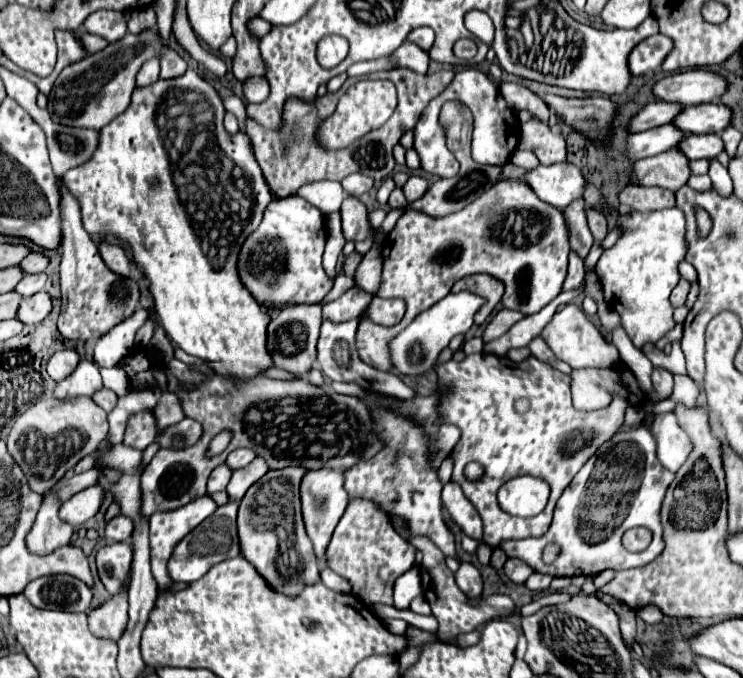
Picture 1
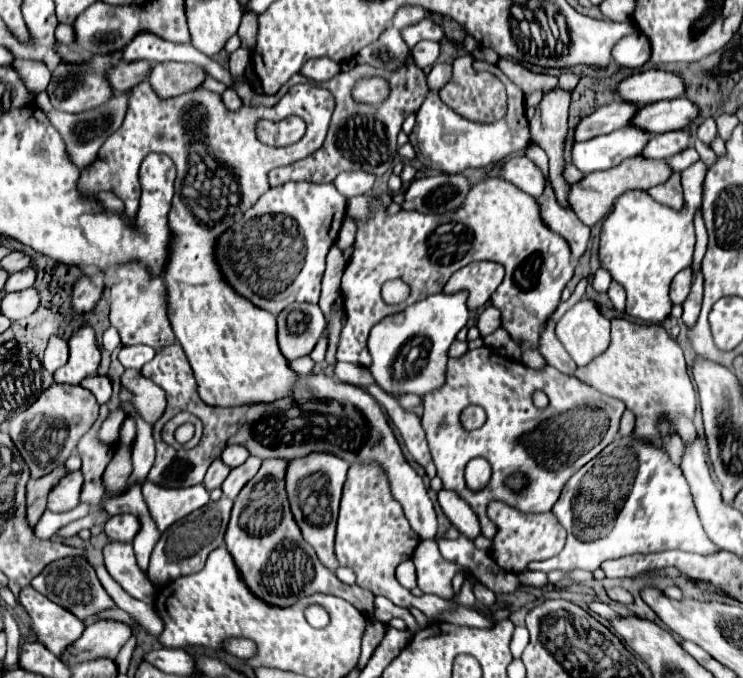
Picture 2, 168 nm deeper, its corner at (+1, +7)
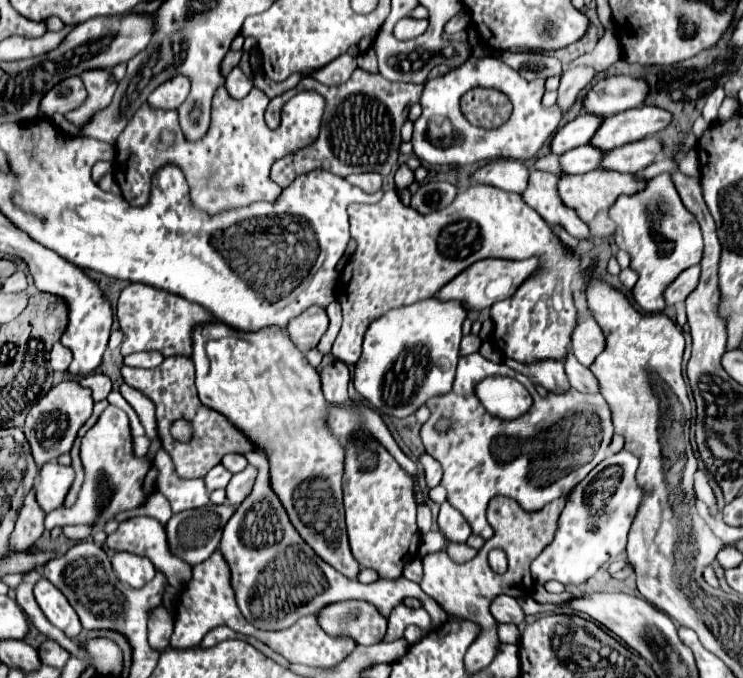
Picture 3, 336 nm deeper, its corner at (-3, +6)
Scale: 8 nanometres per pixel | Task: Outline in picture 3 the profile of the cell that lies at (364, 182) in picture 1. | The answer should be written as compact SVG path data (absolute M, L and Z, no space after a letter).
M359 173L359 175L347 177L347 181L357 185L357 187L361 187L367 193L375 193L375 191L381 189L381 177L379 177L379 173Z

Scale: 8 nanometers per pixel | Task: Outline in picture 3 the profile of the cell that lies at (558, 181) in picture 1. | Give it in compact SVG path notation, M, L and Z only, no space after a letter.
M497 159L481 167L473 175L473 181L487 183L487 185L493 185L505 191L513 191L513 193L523 193L529 185L529 169L523 161Z

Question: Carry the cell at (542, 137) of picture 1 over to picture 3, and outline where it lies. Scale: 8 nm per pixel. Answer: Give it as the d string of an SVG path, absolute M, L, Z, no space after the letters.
M577 67L577 69L563 73L561 85L557 89L557 93L559 93L557 105L563 113L567 113L571 109L571 105L575 103L579 93L591 83L593 77L595 77L595 71L591 67Z

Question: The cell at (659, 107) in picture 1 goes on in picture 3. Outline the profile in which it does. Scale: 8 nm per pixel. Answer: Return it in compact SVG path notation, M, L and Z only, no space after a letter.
M581 113L577 119L569 121L565 127L561 127L557 131L557 135L551 141L551 151L555 155L563 155L569 149L587 145L593 139L593 135L597 133L601 123L603 123L603 117L599 117L595 113Z

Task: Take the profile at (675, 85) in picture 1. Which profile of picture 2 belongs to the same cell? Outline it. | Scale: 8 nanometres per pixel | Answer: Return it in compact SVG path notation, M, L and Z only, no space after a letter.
M647 70L623 78L617 84L617 96L623 102L645 106L659 100L673 100L685 94L685 84L677 74L665 70Z

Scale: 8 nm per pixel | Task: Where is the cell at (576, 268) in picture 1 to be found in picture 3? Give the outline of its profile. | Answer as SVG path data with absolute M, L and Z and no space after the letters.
M531 169L531 185L527 187L527 193L523 193L523 201L539 211L539 215L551 225L551 227L563 227L571 237L585 241L589 239L589 227L579 219L573 207L565 205L557 191L559 179L547 171Z

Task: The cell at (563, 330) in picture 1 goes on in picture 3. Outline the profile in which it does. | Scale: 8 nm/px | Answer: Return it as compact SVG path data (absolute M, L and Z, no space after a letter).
M587 311L585 315L579 315L577 327L575 327L573 337L571 337L573 355L585 367L589 367L595 361L595 357L605 349L605 345L607 345L605 333L599 327L599 323L595 321L595 317L591 315L591 311Z

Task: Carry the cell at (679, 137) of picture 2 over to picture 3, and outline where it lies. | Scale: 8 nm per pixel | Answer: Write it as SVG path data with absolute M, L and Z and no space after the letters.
M659 137L641 139L635 143L627 143L619 149L611 149L607 157L603 157L603 167L621 173L639 173L645 167L649 167L661 153L663 153L663 143L659 141Z

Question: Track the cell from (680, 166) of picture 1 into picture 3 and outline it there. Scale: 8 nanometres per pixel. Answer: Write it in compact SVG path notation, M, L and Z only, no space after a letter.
M595 169L591 173L583 175L565 175L559 179L559 195L567 205L573 205L573 209L579 213L579 217L585 223L591 223L595 215L603 209L609 209L619 195L633 195L643 191L647 185L645 179L639 179L633 173L619 173L619 171L607 171L607 169Z

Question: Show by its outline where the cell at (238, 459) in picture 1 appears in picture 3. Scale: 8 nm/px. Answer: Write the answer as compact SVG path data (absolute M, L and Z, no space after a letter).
M229 453L223 457L221 461L225 465L225 469L229 469L231 473L237 473L237 471L243 471L247 467L247 459L241 455L241 453Z

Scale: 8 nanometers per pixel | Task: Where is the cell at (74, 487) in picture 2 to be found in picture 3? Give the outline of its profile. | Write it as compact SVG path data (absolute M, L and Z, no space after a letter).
M55 461L43 465L41 481L35 491L37 491L37 501L45 513L63 507L73 481L75 481L75 471L71 467L63 467Z

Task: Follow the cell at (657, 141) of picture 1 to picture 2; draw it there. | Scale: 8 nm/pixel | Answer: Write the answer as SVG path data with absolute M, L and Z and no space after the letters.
M623 128L605 136L595 136L587 142L575 142L571 150L573 164L583 172L597 172L619 164L625 158L637 156L651 134L639 128Z

